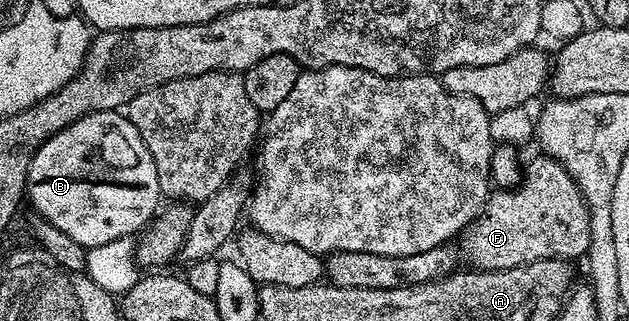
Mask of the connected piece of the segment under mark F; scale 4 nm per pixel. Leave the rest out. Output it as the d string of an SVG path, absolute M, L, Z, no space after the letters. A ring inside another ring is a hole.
M538 155L524 164L518 185L514 189L496 188L488 196L483 212L463 230L461 257L472 270L496 270L517 267L518 265L544 261L545 259L576 259L586 254L591 246L591 228L585 199L575 180L565 171L565 167L552 157Z

